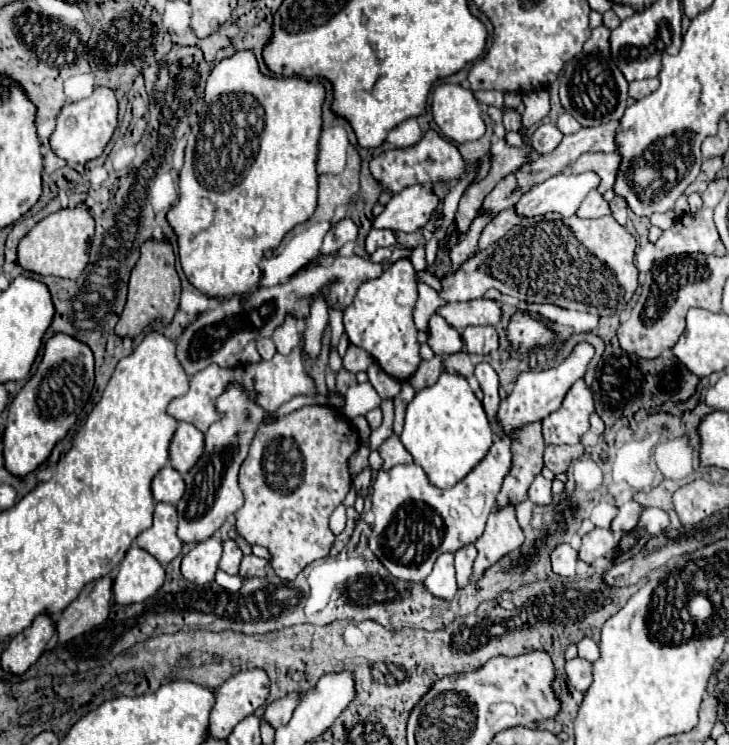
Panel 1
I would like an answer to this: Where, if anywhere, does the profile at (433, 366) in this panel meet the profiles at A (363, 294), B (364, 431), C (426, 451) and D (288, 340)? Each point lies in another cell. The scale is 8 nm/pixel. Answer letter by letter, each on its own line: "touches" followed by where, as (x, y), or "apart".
A: touches (415, 371)
B: apart
C: touches (430, 384)
D: apart

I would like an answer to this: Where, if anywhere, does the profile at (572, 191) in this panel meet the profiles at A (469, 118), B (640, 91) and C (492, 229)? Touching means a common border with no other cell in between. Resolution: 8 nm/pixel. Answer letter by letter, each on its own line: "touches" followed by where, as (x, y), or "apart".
A: apart
B: apart
C: touches (515, 213)

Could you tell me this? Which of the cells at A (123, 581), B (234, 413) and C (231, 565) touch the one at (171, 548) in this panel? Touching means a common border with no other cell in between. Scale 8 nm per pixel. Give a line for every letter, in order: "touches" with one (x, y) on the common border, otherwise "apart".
A: touches (147, 552)
B: touches (176, 527)
C: apart

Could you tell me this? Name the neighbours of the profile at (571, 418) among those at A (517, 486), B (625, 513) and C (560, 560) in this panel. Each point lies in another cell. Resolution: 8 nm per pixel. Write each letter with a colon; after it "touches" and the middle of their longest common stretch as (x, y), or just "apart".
A: touches (542, 434)
B: apart
C: apart

